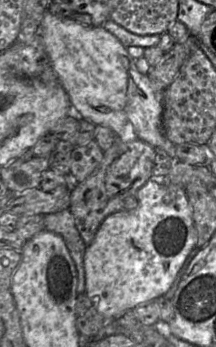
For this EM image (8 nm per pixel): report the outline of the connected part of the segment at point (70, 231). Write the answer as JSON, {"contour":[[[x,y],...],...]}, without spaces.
{"contour":[[[70,209],[44,215],[45,230],[60,235],[74,261],[77,271],[77,293],[85,293],[84,254],[87,245],[84,243]]]}

